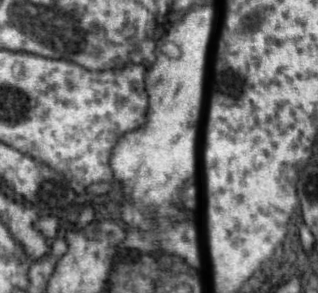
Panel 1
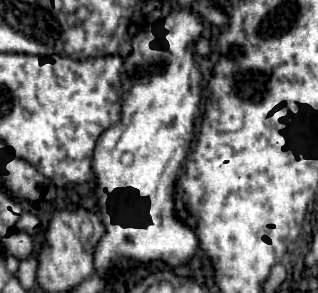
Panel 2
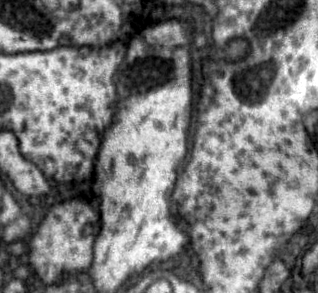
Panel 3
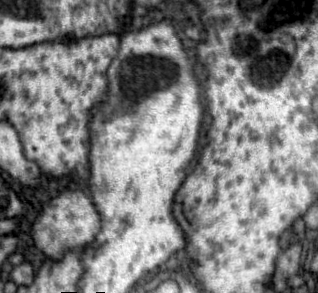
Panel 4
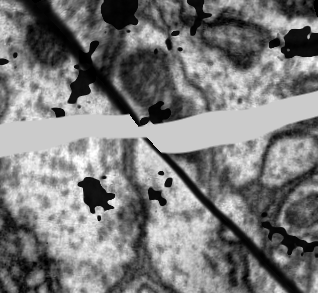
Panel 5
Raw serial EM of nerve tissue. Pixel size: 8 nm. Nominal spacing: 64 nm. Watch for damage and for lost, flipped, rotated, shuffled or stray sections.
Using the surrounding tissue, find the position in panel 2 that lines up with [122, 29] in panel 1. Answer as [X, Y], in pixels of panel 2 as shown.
[102, 27]

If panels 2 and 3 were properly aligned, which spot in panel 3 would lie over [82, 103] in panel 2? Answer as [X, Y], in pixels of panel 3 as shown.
[85, 103]

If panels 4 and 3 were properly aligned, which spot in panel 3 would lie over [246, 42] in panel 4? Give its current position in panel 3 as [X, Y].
[243, 45]

